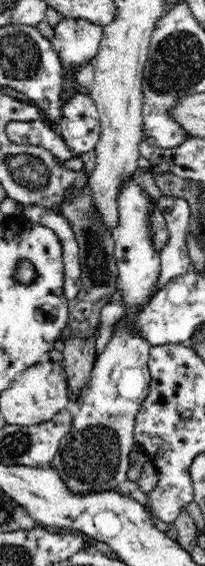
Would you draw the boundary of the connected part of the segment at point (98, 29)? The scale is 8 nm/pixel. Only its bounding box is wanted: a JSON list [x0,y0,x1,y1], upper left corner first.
[50,17,103,78]

